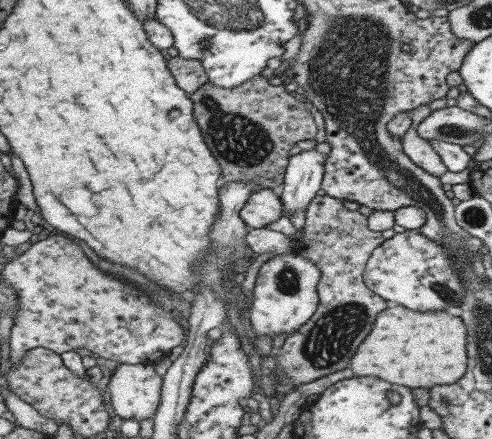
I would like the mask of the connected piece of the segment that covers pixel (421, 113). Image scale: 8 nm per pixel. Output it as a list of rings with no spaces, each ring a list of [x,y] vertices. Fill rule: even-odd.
[[[422,104],[422,106],[411,110],[411,113],[412,122],[400,138],[402,152],[424,172],[439,177],[446,172],[447,168],[440,160],[440,157],[432,150],[428,141],[420,138],[416,132],[418,123],[430,113],[430,109],[426,104]]]

